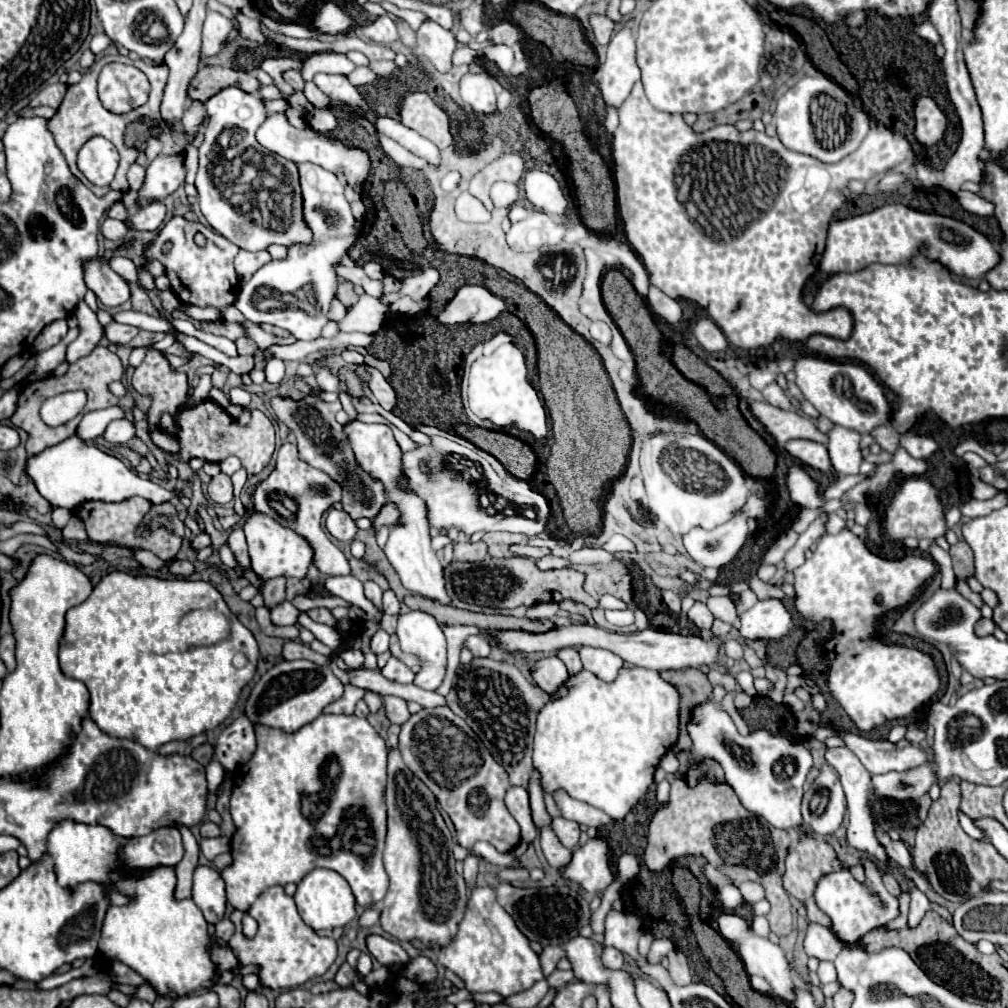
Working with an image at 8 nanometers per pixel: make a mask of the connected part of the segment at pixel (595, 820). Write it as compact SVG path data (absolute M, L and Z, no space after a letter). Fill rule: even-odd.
M555 791L555 793L553 793L553 799L555 799L555 803L557 803L561 815L563 815L565 819L577 821L579 825L599 829L599 827L611 823L611 819L609 819L603 811L599 811L599 809L587 805L587 803L581 803L581 801L571 799L569 795L565 795L565 791Z

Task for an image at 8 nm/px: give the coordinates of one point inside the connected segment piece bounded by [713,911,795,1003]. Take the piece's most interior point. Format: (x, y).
(761, 957)

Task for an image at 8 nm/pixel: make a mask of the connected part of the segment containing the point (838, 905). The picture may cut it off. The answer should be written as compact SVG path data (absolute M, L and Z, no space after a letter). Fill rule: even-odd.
M873 861L863 863L863 867L865 867L865 879L867 879L865 883L859 883L847 869L843 869L843 871L831 873L825 879L821 879L815 889L815 899L817 899L819 909L831 917L833 933L845 943L857 943L865 933L887 925L891 919L899 915L897 897L887 893L881 881L883 871L877 869Z

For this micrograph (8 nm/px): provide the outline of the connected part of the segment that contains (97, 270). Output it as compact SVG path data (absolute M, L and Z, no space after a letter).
M97 259L85 263L85 283L105 307L119 307L131 299L129 283Z

